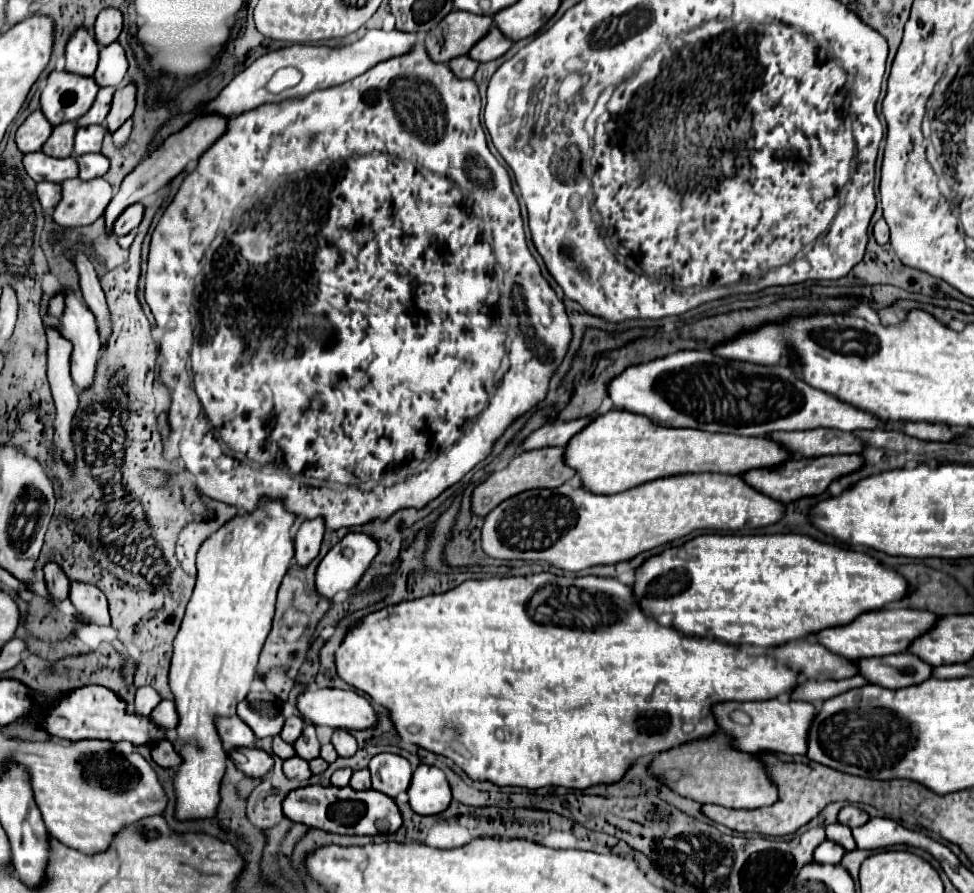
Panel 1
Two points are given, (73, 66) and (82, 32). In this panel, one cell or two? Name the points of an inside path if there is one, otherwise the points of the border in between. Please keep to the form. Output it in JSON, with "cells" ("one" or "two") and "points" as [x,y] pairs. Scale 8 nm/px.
{"cells":"one","points":[[72,65]]}

